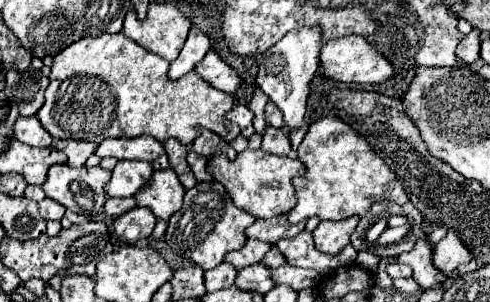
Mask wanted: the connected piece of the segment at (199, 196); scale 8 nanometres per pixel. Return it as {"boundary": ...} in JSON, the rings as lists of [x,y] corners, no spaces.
{"boundary":[[[201,181],[185,191],[183,207],[171,215],[167,221],[165,241],[183,259],[191,259],[203,269],[213,269],[223,263],[229,251],[241,249],[247,241],[245,229],[255,221],[255,217],[233,205],[225,187],[217,181]]]}

